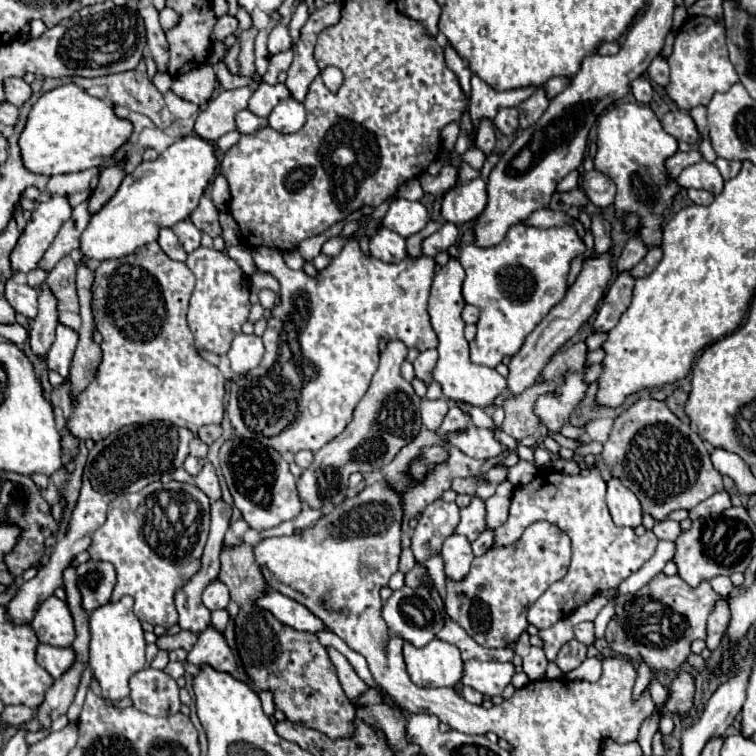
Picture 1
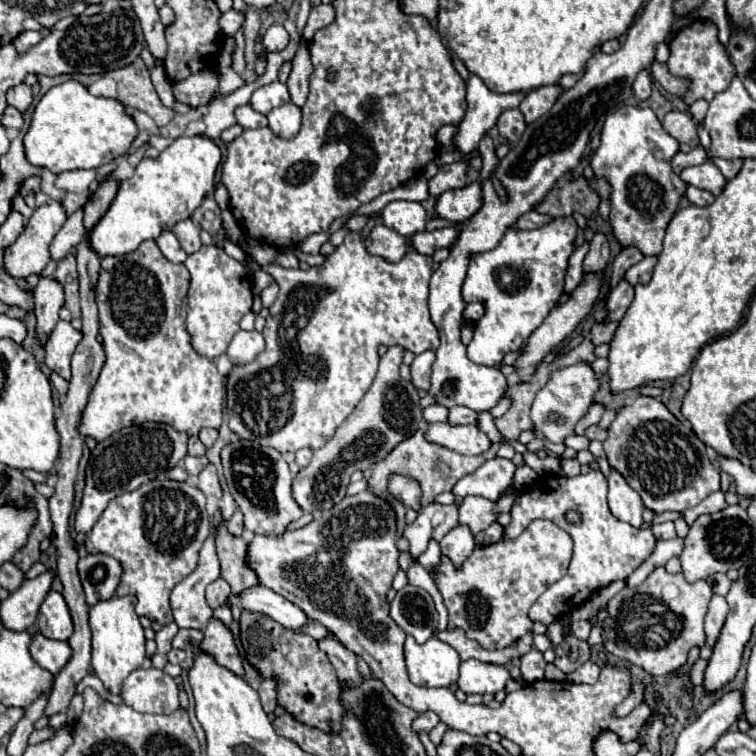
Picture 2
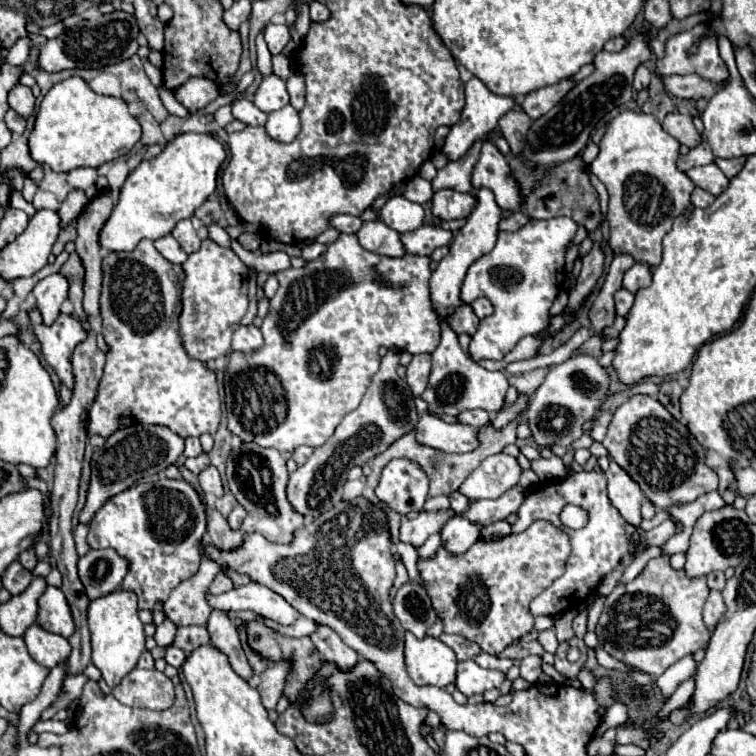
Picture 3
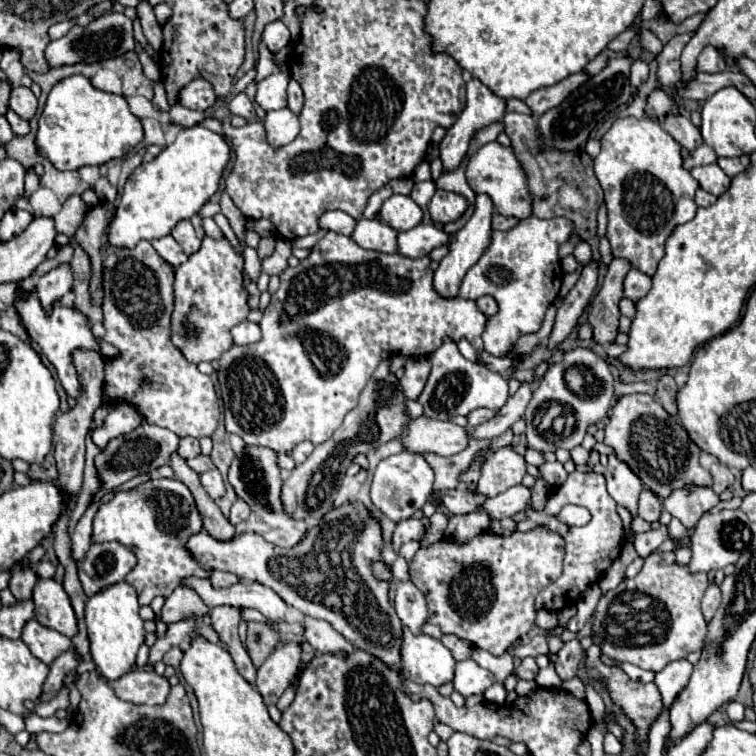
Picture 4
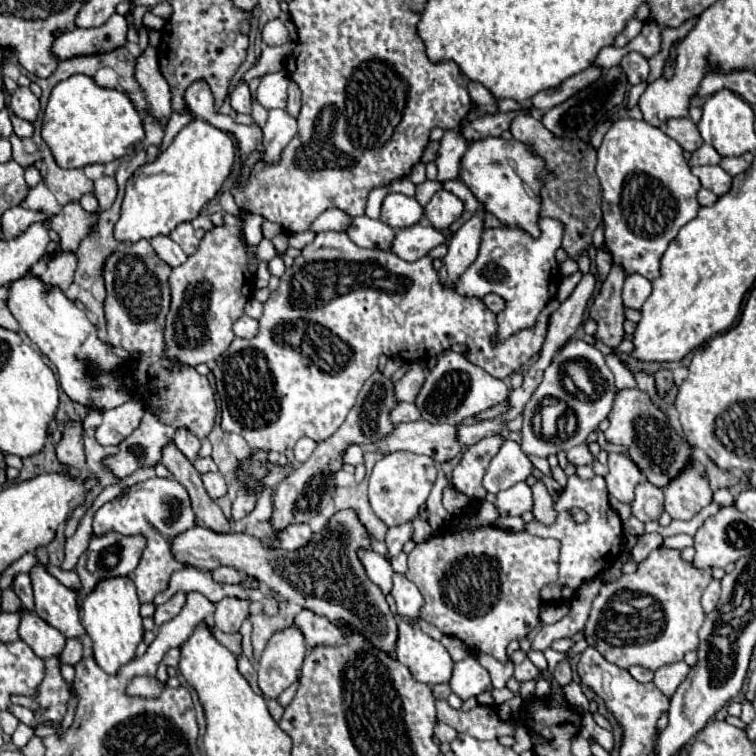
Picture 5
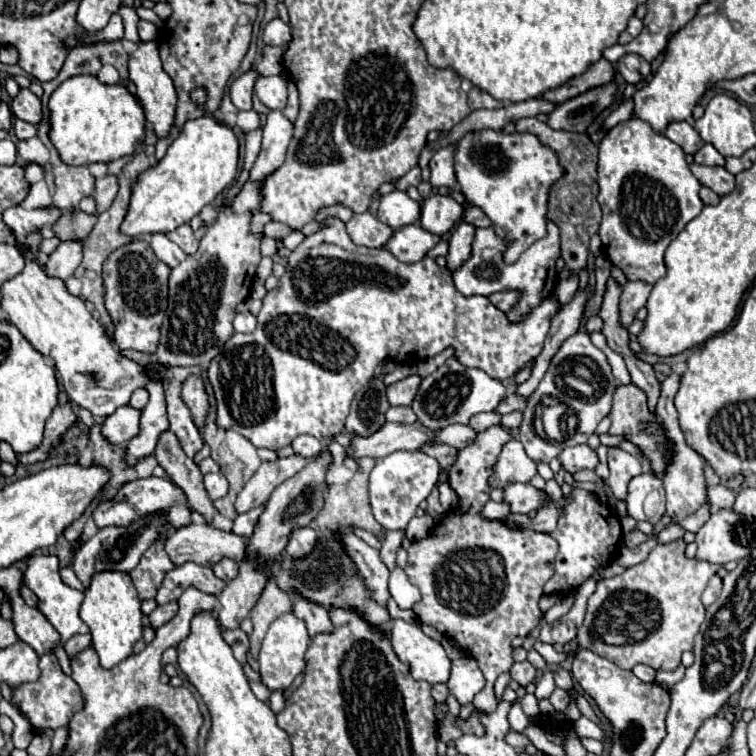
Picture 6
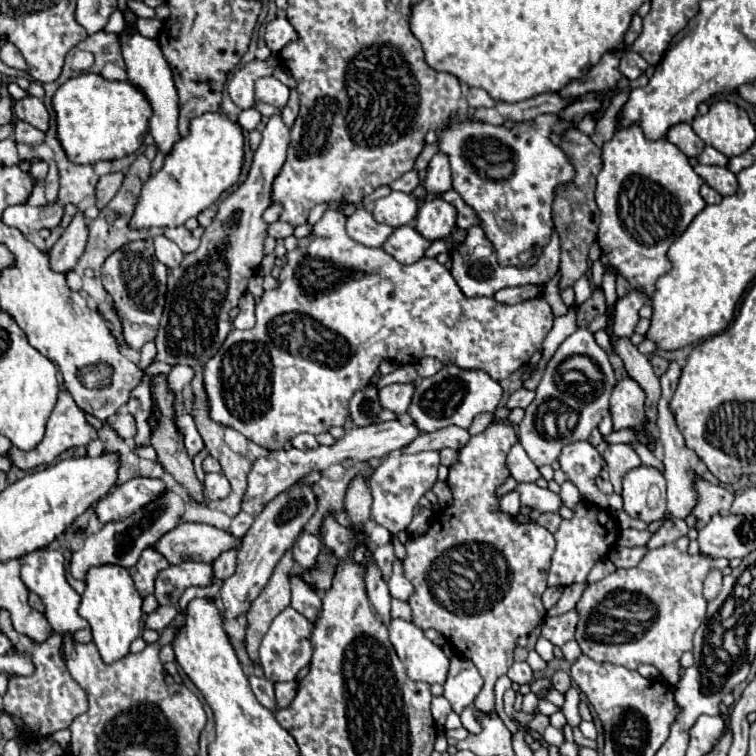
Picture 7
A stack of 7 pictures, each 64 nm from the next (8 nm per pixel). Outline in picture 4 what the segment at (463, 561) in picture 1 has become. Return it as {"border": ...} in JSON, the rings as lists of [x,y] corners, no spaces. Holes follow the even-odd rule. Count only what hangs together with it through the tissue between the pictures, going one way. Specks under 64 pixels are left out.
{"border":[[[472,512],[466,516],[450,516],[448,528],[444,532],[444,538],[456,542],[456,544],[466,544],[474,536],[486,532],[490,526],[490,518],[486,512]]]}

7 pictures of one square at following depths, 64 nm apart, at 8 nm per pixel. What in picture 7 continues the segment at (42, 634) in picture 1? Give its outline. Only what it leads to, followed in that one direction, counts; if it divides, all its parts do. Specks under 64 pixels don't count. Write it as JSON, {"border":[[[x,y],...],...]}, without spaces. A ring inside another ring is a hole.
{"border":[[[36,550],[24,556],[22,564],[22,582],[30,592],[36,592],[44,604],[44,616],[48,618],[50,626],[54,632],[60,636],[74,634],[78,630],[88,628],[88,622],[80,618],[78,606],[80,606],[80,594],[66,582],[66,572],[64,572],[64,556],[58,550]]]}

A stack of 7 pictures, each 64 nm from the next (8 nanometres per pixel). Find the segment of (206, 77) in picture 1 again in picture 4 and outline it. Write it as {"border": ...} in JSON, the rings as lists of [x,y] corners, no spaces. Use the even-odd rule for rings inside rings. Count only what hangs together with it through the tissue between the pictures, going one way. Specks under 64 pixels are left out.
{"border":[[[192,80],[190,84],[186,84],[180,94],[178,94],[178,102],[190,110],[206,110],[214,105],[216,95],[212,84],[208,84],[208,80]]]}

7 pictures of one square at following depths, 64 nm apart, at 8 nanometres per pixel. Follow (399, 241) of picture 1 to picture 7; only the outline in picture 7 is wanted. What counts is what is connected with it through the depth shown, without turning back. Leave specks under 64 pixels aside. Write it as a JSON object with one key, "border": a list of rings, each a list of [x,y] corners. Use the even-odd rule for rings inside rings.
{"border":[[[360,208],[348,218],[346,230],[348,230],[348,236],[358,244],[364,244],[370,248],[382,248],[382,244],[388,240],[394,228],[376,222],[368,210]]]}

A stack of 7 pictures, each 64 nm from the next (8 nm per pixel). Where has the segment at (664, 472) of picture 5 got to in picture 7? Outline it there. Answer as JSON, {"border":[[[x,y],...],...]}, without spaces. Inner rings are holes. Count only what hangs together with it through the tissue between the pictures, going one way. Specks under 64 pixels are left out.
{"border":[[[622,378],[610,398],[610,416],[614,430],[632,428],[632,430],[644,430],[644,390],[632,380]]]}

